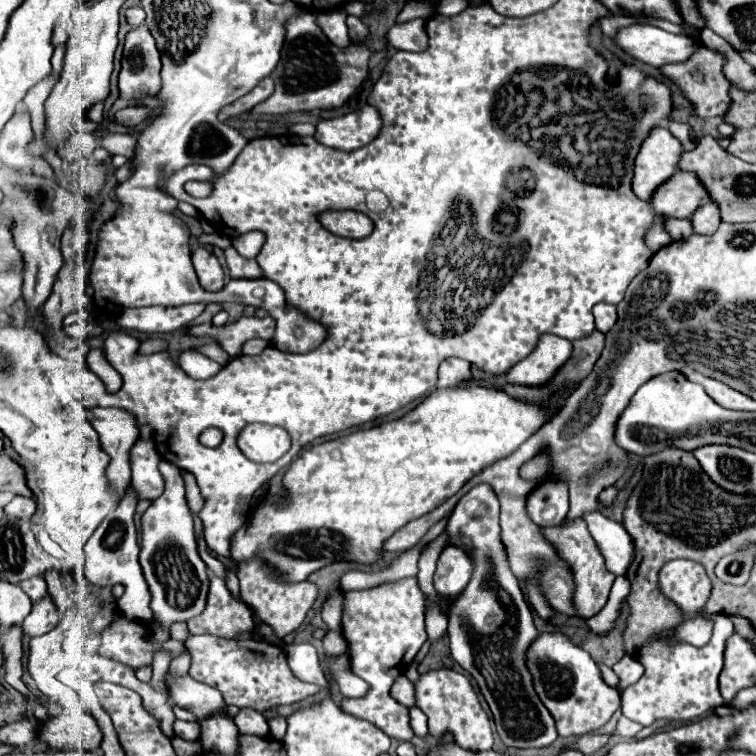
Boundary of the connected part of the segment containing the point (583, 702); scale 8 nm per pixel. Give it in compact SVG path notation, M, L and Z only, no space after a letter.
M538 633L526 651L526 667L540 701L556 721L560 737L600 729L620 709L620 693L602 681L596 661L582 647L574 645L566 633Z

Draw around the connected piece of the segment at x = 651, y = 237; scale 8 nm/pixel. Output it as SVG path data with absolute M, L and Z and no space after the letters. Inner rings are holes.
M656 217L656 225L652 227L652 231L648 231L648 235L646 235L646 241L650 243L652 251L658 251L662 245L670 243L670 237L668 237L668 233L662 229L662 219L660 219L660 217Z

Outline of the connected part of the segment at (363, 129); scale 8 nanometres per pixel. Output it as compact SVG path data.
M364 105L354 113L320 121L314 139L338 151L352 151L370 143L380 131L380 125L378 111L372 105Z

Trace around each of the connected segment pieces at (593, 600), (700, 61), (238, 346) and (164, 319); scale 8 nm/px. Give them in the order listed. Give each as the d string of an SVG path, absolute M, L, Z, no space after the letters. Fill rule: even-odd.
M564 519L560 525L556 525L556 527L544 527L540 531L552 543L552 547L556 549L556 553L568 563L568 567L570 567L570 571L574 575L574 597L572 597L572 603L574 603L576 615L580 619L594 617L606 605L608 595L610 595L610 587L612 587L616 575L606 569L604 557L598 551L592 535L588 533L586 523L582 519L572 519L572 521Z
M702 45L694 51L694 55L690 59L686 59L682 63L660 67L660 71L664 77L668 77L670 81L676 83L680 93L690 101L696 117L710 119L712 115L722 115L724 109L728 109L730 99L728 99L726 89L722 89L722 55L720 53Z
M240 317L238 321L226 323L222 327L216 327L212 323L202 323L196 327L190 327L190 333L196 337L198 335L212 337L230 357L236 357L242 353L242 345L254 337L270 341L274 327L276 327L276 321L272 317L266 317L266 319Z
M204 303L180 305L180 307L142 307L126 309L116 323L128 331L142 333L170 333L180 327L186 327L188 321L198 317L206 308Z

